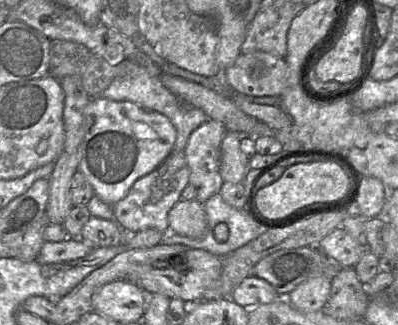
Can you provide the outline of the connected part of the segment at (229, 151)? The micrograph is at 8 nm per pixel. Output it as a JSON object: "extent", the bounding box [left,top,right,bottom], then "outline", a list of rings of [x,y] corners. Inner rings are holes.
{"extent":[220,131,250,183],"outline":[[[227,131],[222,139],[220,148],[220,175],[224,182],[243,183],[250,170],[250,159],[246,157],[240,148],[240,142],[243,137],[248,137],[248,135],[239,135],[236,132]]]}

